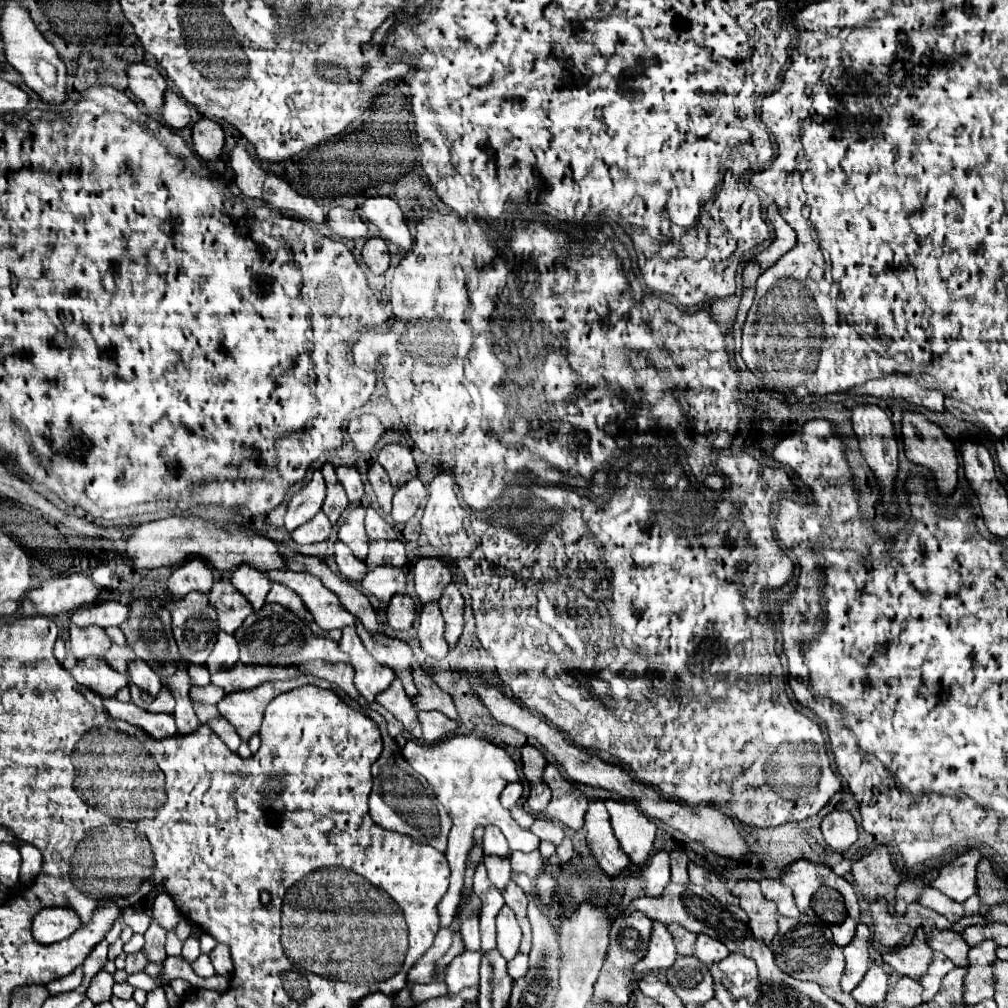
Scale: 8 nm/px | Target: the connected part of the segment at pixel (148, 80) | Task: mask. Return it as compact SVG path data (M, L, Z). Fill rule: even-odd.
M143 63L131 65L127 71L127 77L129 77L131 93L143 103L143 107L149 113L159 111L165 101L165 91L167 91L165 77L157 69Z

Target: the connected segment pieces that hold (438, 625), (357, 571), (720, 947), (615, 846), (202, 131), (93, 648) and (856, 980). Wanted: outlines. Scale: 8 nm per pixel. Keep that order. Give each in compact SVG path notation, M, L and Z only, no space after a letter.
M433 601L425 605L419 613L419 641L423 651L433 659L443 659L447 655L447 643L443 639L445 623L439 611L439 605Z
M337 543L335 547L335 561L339 565L339 571L345 579L349 579L351 583L359 583L365 575L367 575L367 565L365 561L357 559L351 549L343 543Z
M697 935L693 955L705 965L713 965L713 963L719 963L721 959L725 959L729 955L729 949L721 941L717 941L713 937Z
M601 799L589 803L585 815L585 837L593 857L609 877L617 877L621 871L625 871L631 865L631 859L621 849L613 833L609 813Z
M201 119L193 127L193 147L205 161L217 161L225 145L225 129L221 123Z
M71 623L69 641L71 641L71 649L77 659L87 657L87 655L103 655L111 647L111 639L97 625L77 627Z
M859 923L853 941L847 947L843 947L845 961L847 961L847 967L845 967L845 973L841 979L843 991L851 993L861 983L863 975L867 973L867 969L871 965L869 947L871 947L871 931L867 925Z

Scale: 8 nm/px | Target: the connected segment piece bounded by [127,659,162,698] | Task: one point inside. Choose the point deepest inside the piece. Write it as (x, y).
(141, 674)

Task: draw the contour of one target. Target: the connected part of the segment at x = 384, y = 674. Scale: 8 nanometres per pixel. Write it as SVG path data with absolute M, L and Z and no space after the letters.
M345 627L343 637L339 641L339 649L351 657L351 665L355 667L355 687L359 693L371 703L377 693L387 689L395 679L395 673L383 665L379 665L361 643L355 627Z

